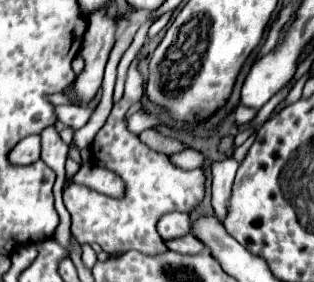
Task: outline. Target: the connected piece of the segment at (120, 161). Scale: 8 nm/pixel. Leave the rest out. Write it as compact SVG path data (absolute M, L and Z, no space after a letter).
M136 56L128 70L122 100L112 106L106 124L98 130L94 142L90 144L94 164L116 172L126 182L128 194L122 200L116 200L84 184L66 184L64 188L64 206L72 216L72 236L80 246L100 244L100 248L110 258L120 258L128 250L138 250L148 256L164 254L168 248L156 230L158 220L172 210L194 210L196 206L200 206L206 192L204 170L178 168L166 154L148 148L144 142L140 142L140 138L134 132L128 130L128 108L144 96L144 78L138 70L138 62L140 58Z

